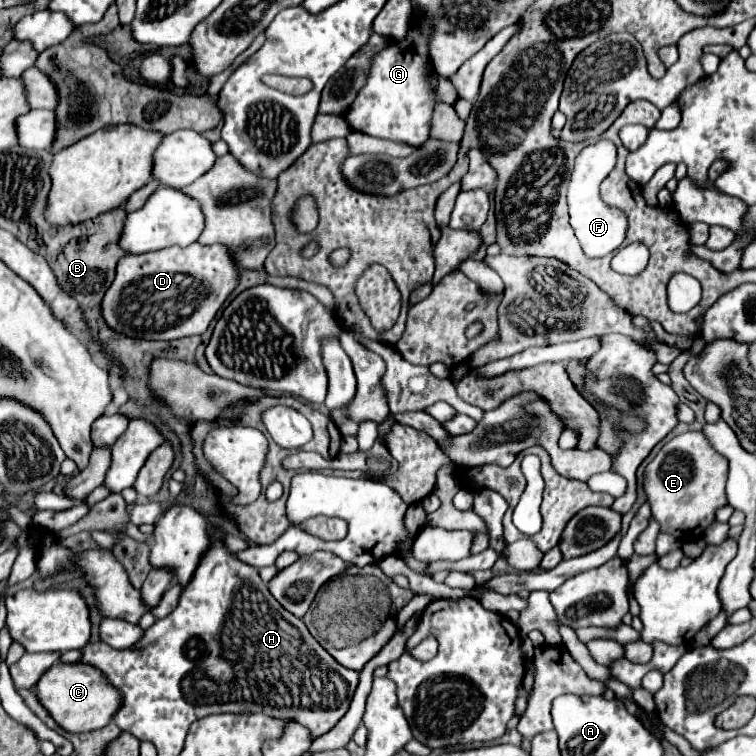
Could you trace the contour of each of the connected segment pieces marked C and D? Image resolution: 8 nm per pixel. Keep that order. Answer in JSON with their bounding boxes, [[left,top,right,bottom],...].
[[33,663,121,733],[101,243,237,341]]

